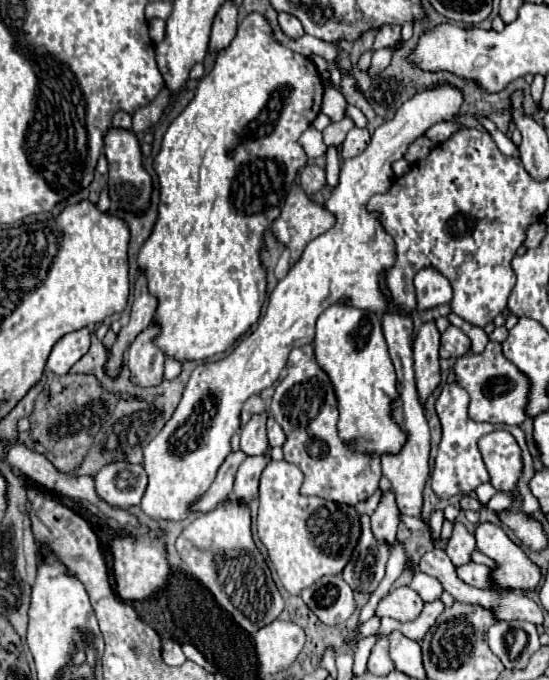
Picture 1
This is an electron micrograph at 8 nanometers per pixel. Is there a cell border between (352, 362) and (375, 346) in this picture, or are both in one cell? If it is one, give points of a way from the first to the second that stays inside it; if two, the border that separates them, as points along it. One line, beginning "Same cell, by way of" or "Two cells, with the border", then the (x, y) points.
Same cell, by way of (367, 360)

